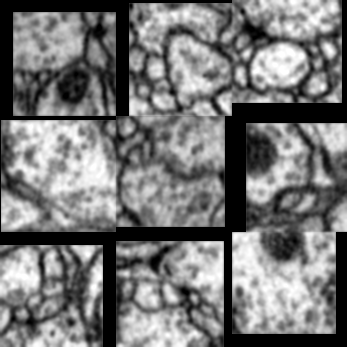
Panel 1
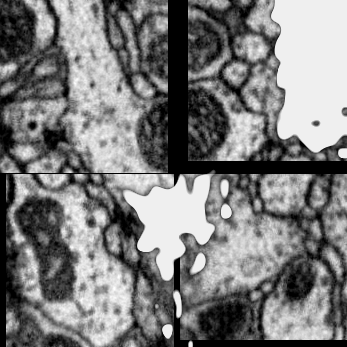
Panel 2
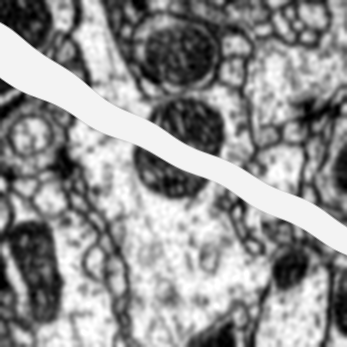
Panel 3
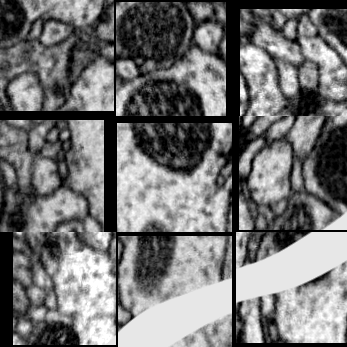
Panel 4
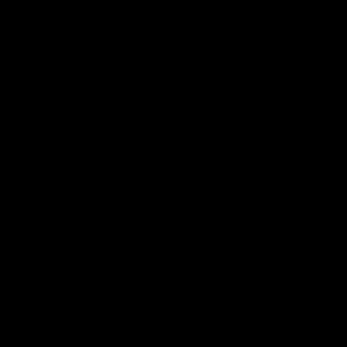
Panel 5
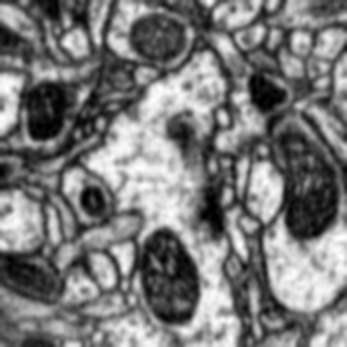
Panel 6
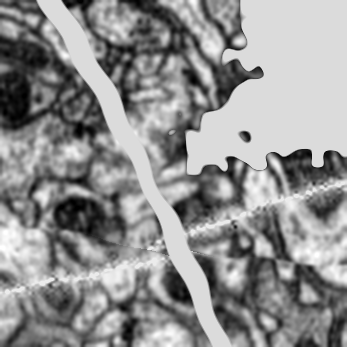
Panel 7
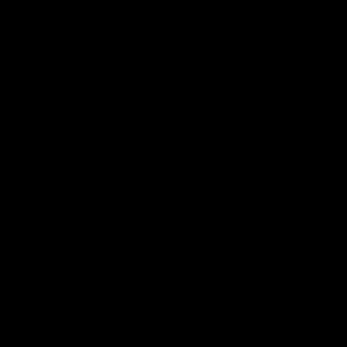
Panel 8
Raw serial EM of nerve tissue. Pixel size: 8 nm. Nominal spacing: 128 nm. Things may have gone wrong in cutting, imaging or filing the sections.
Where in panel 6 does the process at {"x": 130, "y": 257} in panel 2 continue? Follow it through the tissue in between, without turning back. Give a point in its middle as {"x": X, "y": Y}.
{"x": 101, "y": 267}

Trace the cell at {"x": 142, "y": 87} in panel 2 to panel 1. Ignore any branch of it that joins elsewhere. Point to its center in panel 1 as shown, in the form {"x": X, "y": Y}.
{"x": 164, "y": 102}

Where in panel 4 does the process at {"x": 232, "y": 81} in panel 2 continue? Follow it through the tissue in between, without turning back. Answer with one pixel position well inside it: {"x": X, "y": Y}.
{"x": 207, "y": 36}

